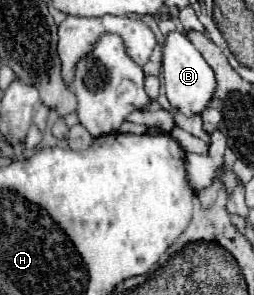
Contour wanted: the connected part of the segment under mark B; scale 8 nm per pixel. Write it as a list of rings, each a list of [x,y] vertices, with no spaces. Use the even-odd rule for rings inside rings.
[[[168,32],[162,46],[162,76],[164,76],[164,92],[172,104],[172,108],[180,110],[186,116],[200,114],[214,96],[216,80],[214,72],[198,52],[198,48],[190,42],[190,38],[182,32]]]

